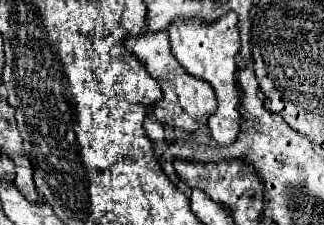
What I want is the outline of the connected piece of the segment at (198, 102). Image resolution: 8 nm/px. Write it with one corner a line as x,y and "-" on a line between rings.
143,32
141,36
129,36
125,40
125,48
145,64
147,72
161,84
163,88
163,100
155,104
155,108
149,110
149,118
157,120
159,124
167,124
171,128
179,128
183,132
195,132
201,130
209,116
215,112
217,108
217,100
213,94
213,88
203,82
197,80
193,76
189,76
181,64
175,60
175,56
171,54
171,46
169,46
169,34
167,32

